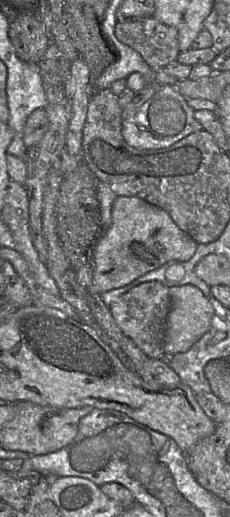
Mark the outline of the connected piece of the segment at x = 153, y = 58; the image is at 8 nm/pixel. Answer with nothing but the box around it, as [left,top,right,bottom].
[117,16,180,70]

